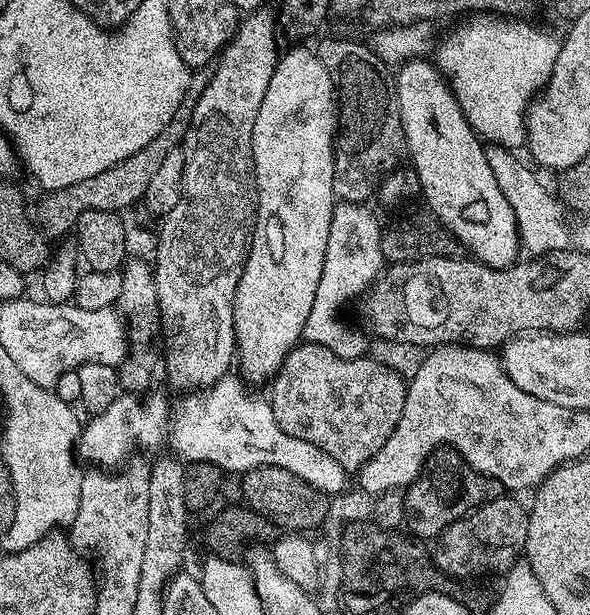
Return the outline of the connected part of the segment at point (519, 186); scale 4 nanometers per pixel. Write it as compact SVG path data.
M490 144L486 148L489 167L493 168L493 177L497 187L508 200L518 223L519 240L522 248L532 256L546 256L553 252L564 252L570 245L571 229L562 202L549 193L540 179L518 158L512 150Z

